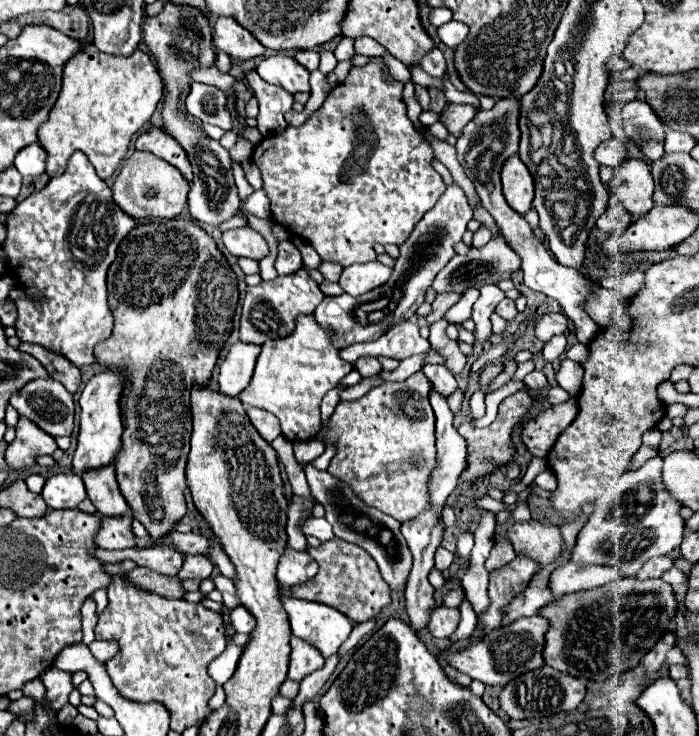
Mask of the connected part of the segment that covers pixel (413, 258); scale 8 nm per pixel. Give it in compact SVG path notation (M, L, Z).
M451 184L443 196L437 200L431 212L423 216L423 220L415 226L407 242L399 248L401 256L393 266L391 278L381 286L363 296L327 296L315 310L317 324L331 336L335 348L347 348L355 342L371 342L381 338L391 326L397 326L409 320L417 308L425 300L427 288L433 284L439 270L455 256L453 244L461 240L463 232L467 230L467 222L473 218L465 192Z

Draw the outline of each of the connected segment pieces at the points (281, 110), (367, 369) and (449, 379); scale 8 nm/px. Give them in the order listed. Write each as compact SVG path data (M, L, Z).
M251 72L247 78L255 92L255 98L259 100L257 128L261 136L281 134L287 128L283 114L291 110L293 96L289 92L283 92L283 88L275 88L273 84L263 82L263 78L259 78L257 72Z
M363 356L363 358L359 358L359 360L353 364L353 368L355 368L363 378L375 376L375 374L381 372L381 364L379 364L379 360L373 358L373 356Z
M427 364L423 366L423 374L429 378L433 390L439 392L443 398L449 398L457 390L455 376L443 364Z

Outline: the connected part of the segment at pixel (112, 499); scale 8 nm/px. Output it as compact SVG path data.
M113 464L95 468L91 472L83 472L83 482L87 488L87 496L99 514L121 516L129 510L127 502L123 500L123 496L119 492Z

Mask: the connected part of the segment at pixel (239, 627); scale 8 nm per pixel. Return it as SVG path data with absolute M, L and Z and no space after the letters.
M239 606L231 612L231 622L237 632L251 632L255 628L255 618L245 606Z

